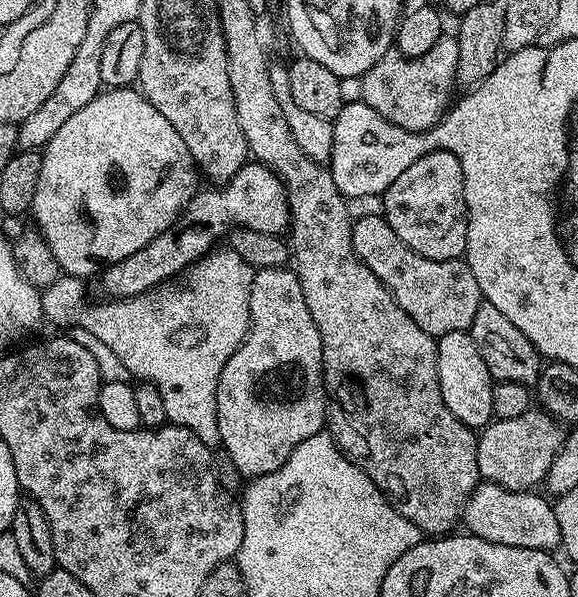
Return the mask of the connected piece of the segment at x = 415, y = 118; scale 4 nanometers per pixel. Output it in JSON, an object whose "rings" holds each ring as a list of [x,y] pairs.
{"rings":[[[444,35],[433,43],[433,51],[420,57],[402,57],[398,51],[385,54],[375,66],[361,77],[361,99],[377,115],[405,127],[410,133],[424,133],[439,122],[452,104],[451,92],[457,89],[457,51],[459,42]]]}

